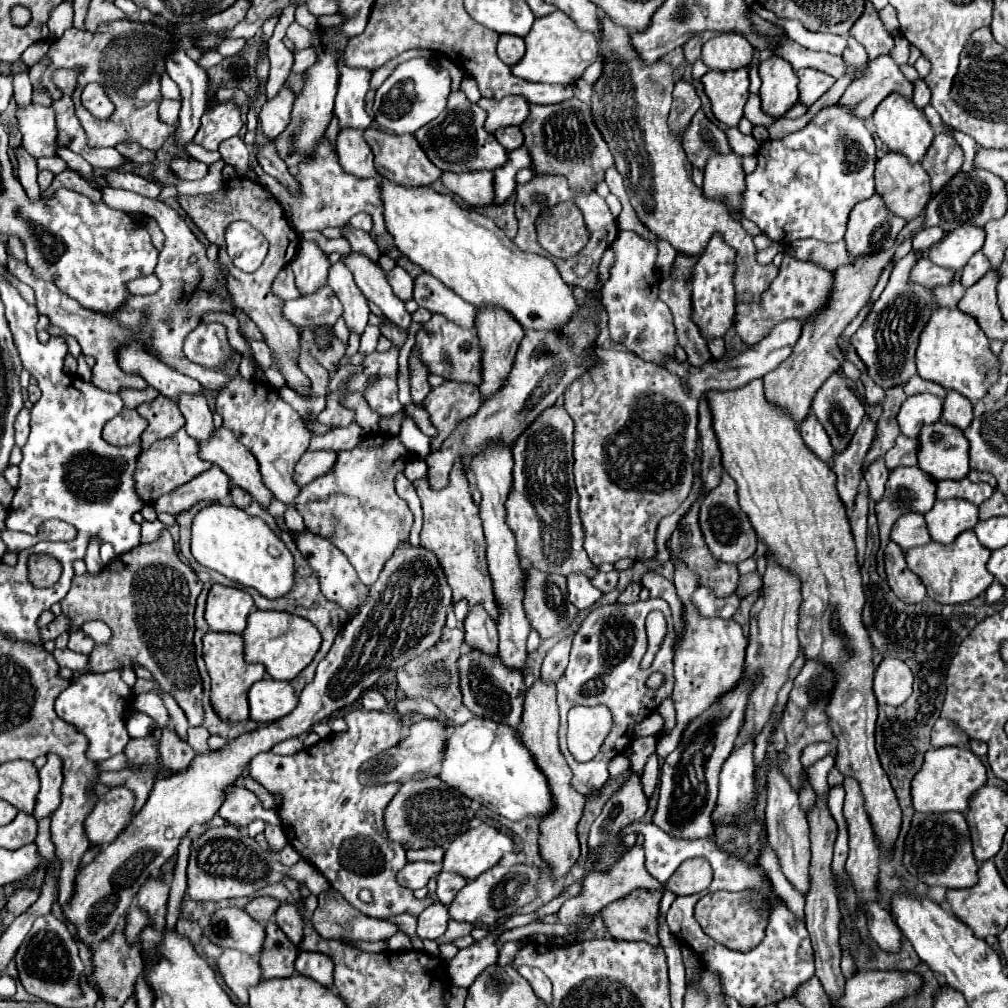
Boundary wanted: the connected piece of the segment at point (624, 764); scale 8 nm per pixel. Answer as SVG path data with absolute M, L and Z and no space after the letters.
M619 755L619 757L613 757L611 763L609 763L609 773L611 777L617 777L621 773L627 773L629 771L629 761L625 755Z

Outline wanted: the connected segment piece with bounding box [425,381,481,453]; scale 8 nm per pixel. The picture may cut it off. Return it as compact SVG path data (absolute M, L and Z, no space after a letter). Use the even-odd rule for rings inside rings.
M445 381L443 385L431 389L425 399L425 411L431 417L437 437L431 439L431 453L439 451L439 445L467 419L477 413L481 405L481 395L477 385Z

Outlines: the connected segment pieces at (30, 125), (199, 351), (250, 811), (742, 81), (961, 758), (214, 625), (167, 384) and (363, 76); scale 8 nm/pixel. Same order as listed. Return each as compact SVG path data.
M29 105L25 109L17 107L19 131L23 135L23 147L35 159L57 157L57 131L55 113L51 107Z
M201 323L195 331L187 335L187 341L183 343L183 353L193 363L219 369L223 363L229 361L229 353L231 353L225 325Z
M241 785L231 789L231 793L227 793L227 801L223 801L219 815L227 819L231 825L243 825L243 827L247 827L255 819L263 819L271 825L281 825L277 810L265 809L259 803L259 799L249 789L241 789Z
M747 67L737 69L737 71L707 71L701 77L701 83L705 87L707 97L711 99L713 115L721 123L725 123L727 127L737 127L739 119L743 117L743 105L745 105L745 101L749 97L749 73L747 73Z
M939 747L929 749L925 753L923 767L911 781L911 797L913 807L919 813L943 813L943 811L957 811L963 813L967 809L967 799L973 791L983 787L987 781L987 769L977 755L969 749L961 747Z
M213 583L207 597L205 619L211 631L243 633L251 609L253 609L253 599L249 593L237 587L225 587Z
M129 345L119 351L119 365L129 373L139 373L151 387L169 399L177 401L179 393L203 393L199 381L173 371L137 345Z
M343 57L339 61L339 91L337 91L337 99L335 99L335 115L339 119L339 129L351 127L351 129L367 129L371 123L371 117L365 113L365 95L369 91L369 79L371 79L371 71L369 69L351 69L343 65Z

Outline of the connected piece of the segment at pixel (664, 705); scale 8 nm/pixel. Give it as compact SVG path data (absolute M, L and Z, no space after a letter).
M669 697L661 701L661 707L657 709L657 713L665 719L665 729L663 731L669 733L675 727L675 709L673 709L673 703L671 703Z

